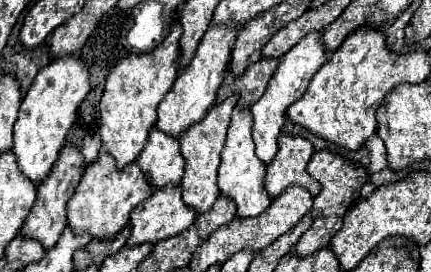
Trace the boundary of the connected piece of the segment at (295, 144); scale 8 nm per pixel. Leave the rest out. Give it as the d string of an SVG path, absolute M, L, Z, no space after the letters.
M280 134L278 138L278 154L272 164L266 164L266 190L272 198L276 198L284 188L298 184L310 190L312 196L318 196L322 186L306 172L306 164L312 156L314 148L308 138Z

